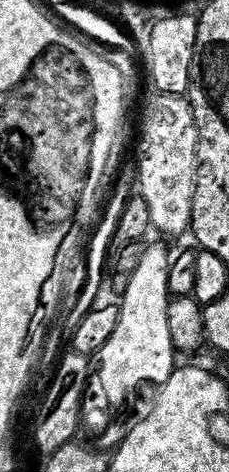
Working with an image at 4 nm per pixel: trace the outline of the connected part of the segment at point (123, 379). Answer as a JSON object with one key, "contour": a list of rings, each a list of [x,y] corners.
{"contour":[[[154,247],[151,251],[149,248],[148,255],[158,263],[146,261],[136,265],[136,273],[132,273],[128,289],[120,293],[122,303],[117,304],[116,329],[112,329],[112,337],[108,337],[96,352],[98,387],[106,383],[106,387],[130,387],[137,392],[141,383],[161,385],[174,372],[176,352],[172,333],[168,333],[168,305],[172,298],[166,272],[168,254],[162,247]]]}

